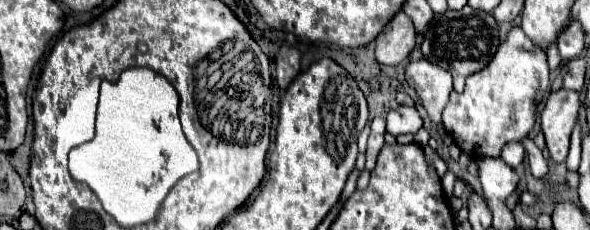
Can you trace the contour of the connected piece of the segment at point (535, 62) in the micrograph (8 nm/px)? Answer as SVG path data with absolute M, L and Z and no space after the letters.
M514 26L508 32L506 40L500 44L500 48L494 54L494 58L490 60L490 64L466 80L464 92L462 94L452 92L450 102L442 114L442 124L444 124L446 132L456 140L456 144L460 144L460 150L464 150L466 154L498 158L504 144L522 140L532 130L536 106L538 106L538 102L542 102L542 98L548 90L548 84L550 84L550 68L546 52L538 50L538 46L522 32L520 26Z

